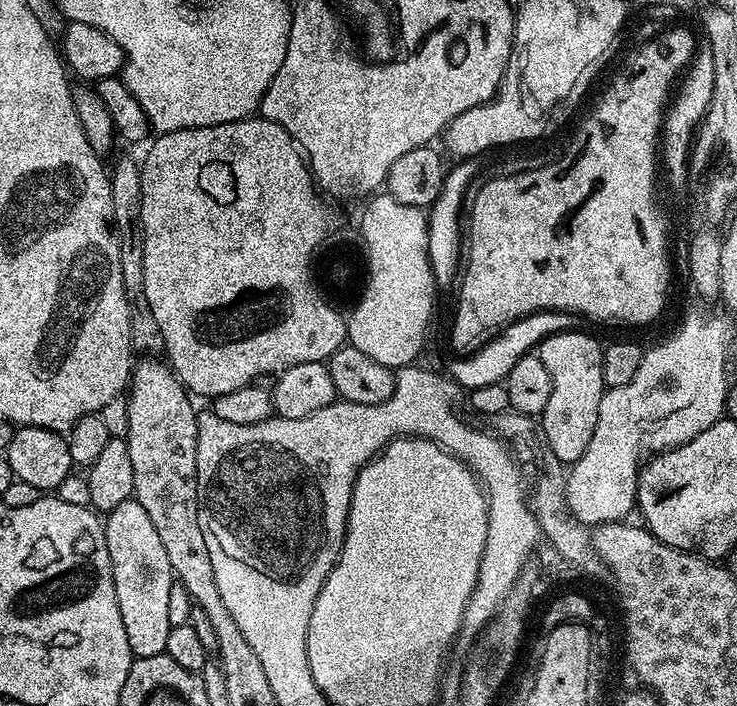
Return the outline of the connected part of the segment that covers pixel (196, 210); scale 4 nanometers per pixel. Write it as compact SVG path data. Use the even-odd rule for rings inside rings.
M245 118L229 124L183 128L157 135L155 138L157 140L149 146L148 153L140 164L144 293L150 306L150 314L154 314L154 322L158 322L164 339L163 351L168 352L167 363L189 393L196 398L215 398L230 394L230 390L242 390L251 384L258 374L279 374L290 366L302 366L302 362L324 362L339 348L345 347L348 331L340 328L340 320L336 320L336 316L332 316L332 312L328 312L328 308L324 308L324 304L316 300L316 292L312 292L312 284L308 284L308 248L316 244L316 236L329 235L328 219L332 212L328 209L326 200L316 200L317 186L308 185L308 176L304 176L302 170L306 160L301 149L294 143L292 135L275 120Z

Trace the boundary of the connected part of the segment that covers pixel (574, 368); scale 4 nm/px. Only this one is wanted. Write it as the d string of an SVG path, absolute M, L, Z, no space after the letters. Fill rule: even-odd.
M584 330L553 332L538 345L538 355L550 374L552 389L549 402L538 416L540 431L546 434L550 450L566 466L586 454L590 438L594 438L594 422L598 422L598 406L606 391L602 382L602 354L604 348Z

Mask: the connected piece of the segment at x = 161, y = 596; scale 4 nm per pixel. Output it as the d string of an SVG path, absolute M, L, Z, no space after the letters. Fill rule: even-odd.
M136 499L122 502L107 513L102 520L106 534L106 550L110 550L110 562L114 570L114 590L118 594L118 610L122 610L122 626L130 641L133 657L150 658L166 653L166 638L170 635L169 603L174 573L170 558L162 547L162 538L150 522L150 514L142 510Z

